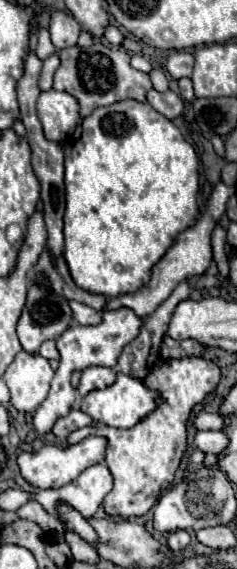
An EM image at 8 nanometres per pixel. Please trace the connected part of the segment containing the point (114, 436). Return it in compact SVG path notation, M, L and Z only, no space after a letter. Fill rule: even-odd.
M201 356L163 360L143 380L149 390L157 390L161 394L161 404L157 404L157 408L149 416L139 420L129 430L115 430L109 426L87 426L69 434L67 444L77 444L87 436L103 436L107 440L105 460L115 480L113 490L103 500L103 508L109 516L143 516L157 502L161 492L171 486L183 450L187 446L187 418L193 406L215 390L219 378L221 370L217 368L217 364Z

